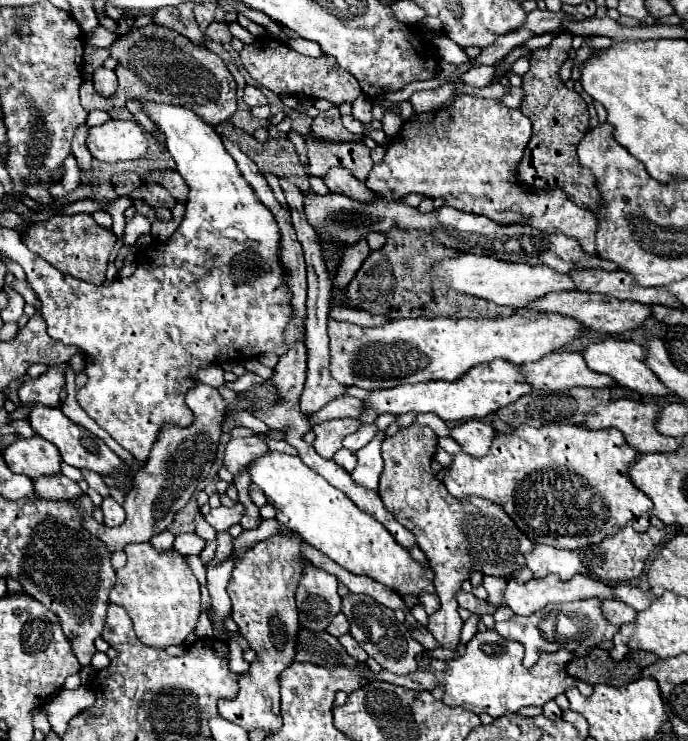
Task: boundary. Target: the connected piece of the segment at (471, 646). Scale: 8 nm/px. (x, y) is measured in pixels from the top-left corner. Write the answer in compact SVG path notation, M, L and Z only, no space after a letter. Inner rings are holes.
M477 632L471 642L465 646L465 654L449 660L443 676L443 704L445 706L461 706L473 714L491 714L493 718L503 716L505 710L517 712L523 706L543 706L553 700L557 694L563 694L567 686L577 686L577 680L565 674L565 666L571 656L565 648L557 652L541 652L537 664L527 668L521 664L523 646L519 642L503 640L495 632Z

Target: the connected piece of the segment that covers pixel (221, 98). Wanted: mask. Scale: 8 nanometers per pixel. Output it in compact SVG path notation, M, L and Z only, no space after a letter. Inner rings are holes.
M157 24L129 30L111 44L111 56L117 58L117 108L127 100L157 100L181 104L195 110L207 124L217 126L235 112L235 80L221 58L205 46L191 44L189 38Z

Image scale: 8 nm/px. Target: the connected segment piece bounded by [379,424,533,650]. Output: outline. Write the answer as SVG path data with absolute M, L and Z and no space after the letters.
M411 424L395 436L383 440L385 468L379 480L379 496L385 508L415 534L417 546L425 552L429 566L435 572L435 588L441 598L441 608L429 616L427 630L435 640L449 650L457 650L463 620L459 615L456 593L463 580L473 570L489 576L511 576L523 566L523 554L533 550L533 542L507 518L505 510L483 498L463 500L453 498L447 488L435 480L431 460L437 452L437 436L429 428Z

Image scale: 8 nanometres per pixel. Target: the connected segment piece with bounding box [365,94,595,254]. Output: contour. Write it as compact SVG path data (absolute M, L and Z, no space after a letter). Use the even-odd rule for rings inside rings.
M461 94L447 108L413 114L405 120L401 132L391 138L387 154L381 164L373 166L365 186L391 200L401 200L407 194L421 194L427 198L441 198L447 206L461 212L473 212L495 220L501 226L521 224L541 230L545 234L565 234L575 238L587 254L595 254L595 214L587 208L575 206L561 188L529 190L517 182L517 166L531 140L531 120L519 108L507 108L501 100L485 100L479 96Z

